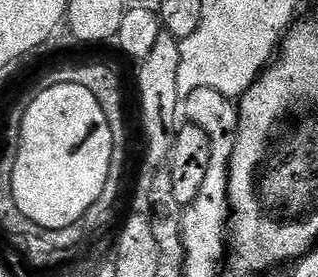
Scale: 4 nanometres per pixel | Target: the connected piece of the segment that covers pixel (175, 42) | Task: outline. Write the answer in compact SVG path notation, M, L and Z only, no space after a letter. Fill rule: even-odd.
M164 32L157 36L149 56L139 63L139 110L143 113L143 138L147 141L147 158L153 165L159 166L171 156L173 127L176 125L175 113L181 110L181 99L177 92L177 67L181 65L180 39Z

